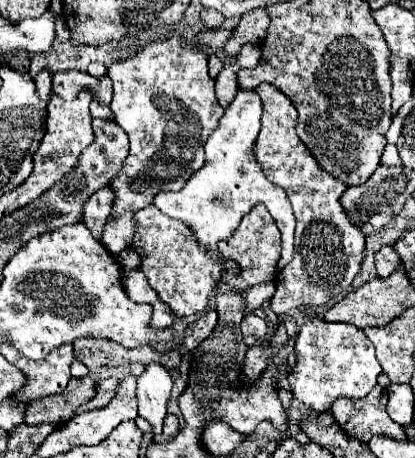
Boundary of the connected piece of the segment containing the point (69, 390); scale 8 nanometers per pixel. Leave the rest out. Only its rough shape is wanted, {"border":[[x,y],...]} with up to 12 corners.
{"border":[[91,376],[71,378],[65,392],[39,398],[25,424],[69,422],[95,396]]}

